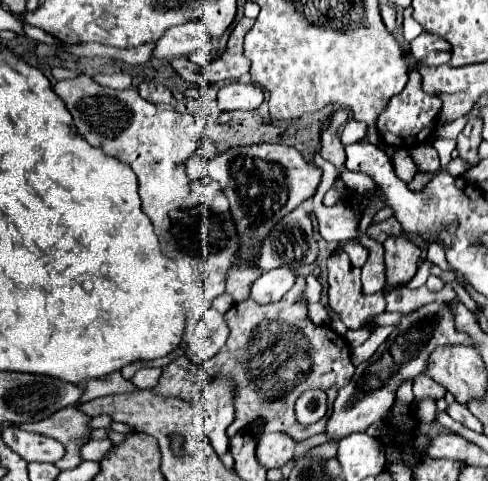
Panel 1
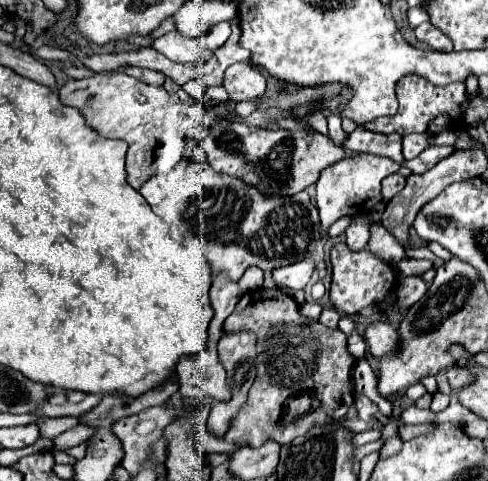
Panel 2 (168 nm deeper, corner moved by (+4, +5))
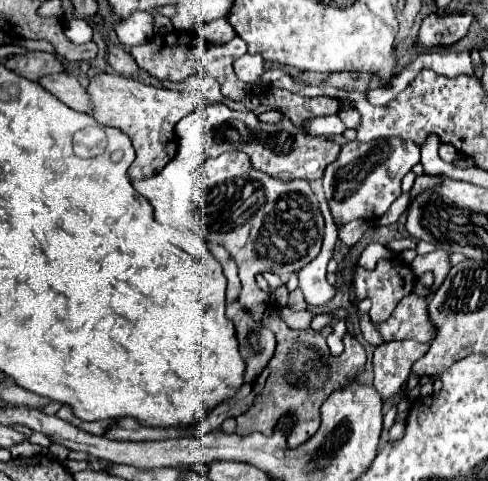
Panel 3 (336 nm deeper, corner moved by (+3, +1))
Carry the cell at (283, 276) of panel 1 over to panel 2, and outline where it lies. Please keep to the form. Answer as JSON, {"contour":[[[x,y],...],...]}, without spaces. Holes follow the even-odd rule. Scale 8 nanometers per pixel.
{"contour":[[[300,261],[296,265],[288,265],[284,269],[274,269],[272,277],[276,281],[276,285],[284,285],[290,289],[304,289],[312,277],[316,269],[314,261]]]}

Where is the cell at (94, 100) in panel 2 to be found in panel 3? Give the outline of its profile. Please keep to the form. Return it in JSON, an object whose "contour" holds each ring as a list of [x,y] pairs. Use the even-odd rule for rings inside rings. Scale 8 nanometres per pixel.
{"contour":[[[99,73],[89,79],[87,93],[91,99],[91,117],[107,127],[121,129],[133,143],[137,153],[135,161],[129,167],[129,179],[139,181],[159,173],[169,161],[169,143],[175,143],[175,123],[193,111],[193,103],[187,93],[169,91],[163,87],[143,85],[137,79],[123,77],[117,73]]]}

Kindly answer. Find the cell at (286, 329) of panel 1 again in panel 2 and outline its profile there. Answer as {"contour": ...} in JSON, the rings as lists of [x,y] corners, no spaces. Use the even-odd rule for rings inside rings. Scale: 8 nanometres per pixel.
{"contour":[[[274,289],[280,297],[266,299],[264,291],[244,295],[234,313],[226,319],[226,329],[248,329],[260,337],[260,361],[258,375],[250,387],[248,399],[242,409],[234,415],[230,429],[224,437],[228,441],[248,441],[252,447],[260,447],[266,441],[286,445],[296,437],[308,433],[312,425],[320,425],[330,419],[340,419],[348,413],[354,403],[352,391],[352,367],[354,355],[346,349],[346,335],[340,329],[326,329],[318,321],[308,321],[300,315],[296,301],[290,295]],[[314,391],[320,399],[318,409],[306,417],[298,417],[292,423],[282,421],[284,401],[292,395]],[[340,409],[340,413],[336,413]]]}

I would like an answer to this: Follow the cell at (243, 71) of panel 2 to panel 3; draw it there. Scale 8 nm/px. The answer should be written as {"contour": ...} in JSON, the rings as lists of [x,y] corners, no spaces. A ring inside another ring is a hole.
{"contour":[[[243,55],[235,61],[235,75],[243,83],[261,85],[261,77],[265,73],[265,61],[259,55]]]}

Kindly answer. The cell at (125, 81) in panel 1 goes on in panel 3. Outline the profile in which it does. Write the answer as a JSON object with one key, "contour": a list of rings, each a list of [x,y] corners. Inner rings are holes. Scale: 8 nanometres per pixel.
{"contour":[[[29,51],[25,55],[13,55],[5,63],[11,71],[17,75],[23,75],[27,79],[37,81],[39,77],[51,75],[51,73],[63,73],[63,61],[59,57],[53,57],[53,53],[41,53],[41,51]]]}

